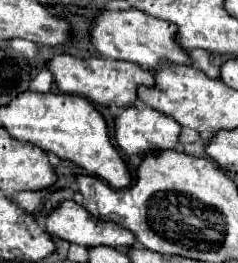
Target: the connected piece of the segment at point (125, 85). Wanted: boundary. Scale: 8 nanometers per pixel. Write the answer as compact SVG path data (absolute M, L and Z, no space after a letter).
M62 54L62 56L54 56L48 62L48 68L50 68L60 92L80 94L84 98L94 100L94 104L102 104L102 106L110 106L110 104L114 104L116 108L134 106L138 100L138 86L148 86L148 88L154 86L154 76L148 70L144 70L142 66L124 62L124 60L110 60L104 56L80 60L76 56Z

